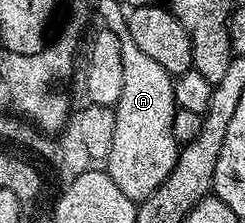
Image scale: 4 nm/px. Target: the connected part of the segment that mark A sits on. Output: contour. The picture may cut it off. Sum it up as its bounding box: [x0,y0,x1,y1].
[104,37,180,201]

